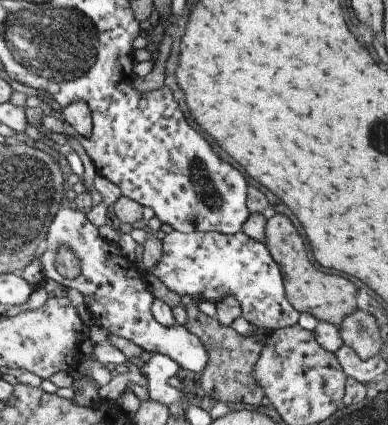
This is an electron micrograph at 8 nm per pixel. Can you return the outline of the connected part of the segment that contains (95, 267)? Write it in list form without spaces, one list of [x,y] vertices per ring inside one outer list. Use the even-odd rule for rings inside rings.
[[[65,207],[58,209],[49,224],[44,245],[37,255],[45,277],[67,289],[76,289],[84,297],[84,305],[91,314],[92,323],[127,341],[133,342],[143,351],[161,354],[172,359],[179,367],[200,373],[207,363],[207,352],[195,334],[185,326],[173,324],[162,326],[150,312],[154,297],[147,289],[143,275],[113,243],[105,241],[85,218],[79,209]],[[65,244],[77,256],[80,263],[79,273],[64,277],[54,265],[57,247]]]

